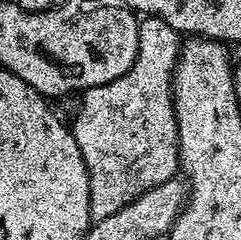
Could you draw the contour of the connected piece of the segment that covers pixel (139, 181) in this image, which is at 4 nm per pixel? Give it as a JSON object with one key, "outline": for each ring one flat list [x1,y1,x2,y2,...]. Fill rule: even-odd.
{"outline":[[158,16,139,19,138,33,140,42,136,62,120,78,104,86,85,89,80,96,82,105,74,116,74,124,72,120,76,146,80,146,80,154,88,170,91,221,103,220,116,214,116,210,130,204,142,192,147,192,152,186,160,186,160,182,175,179,180,172,178,123,172,91,174,69,180,51,180,33]]}

